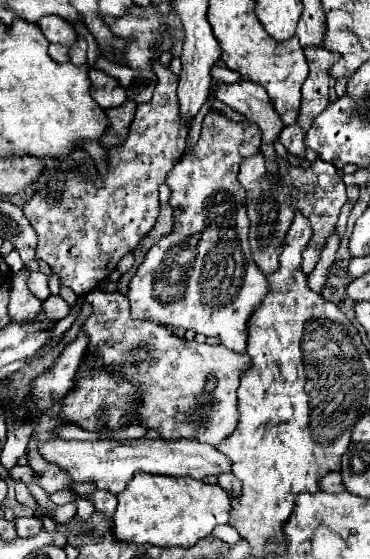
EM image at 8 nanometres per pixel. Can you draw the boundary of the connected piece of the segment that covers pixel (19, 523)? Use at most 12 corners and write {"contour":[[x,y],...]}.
{"contour":[[34,516],[16,518],[20,538],[36,536],[42,522]]}

